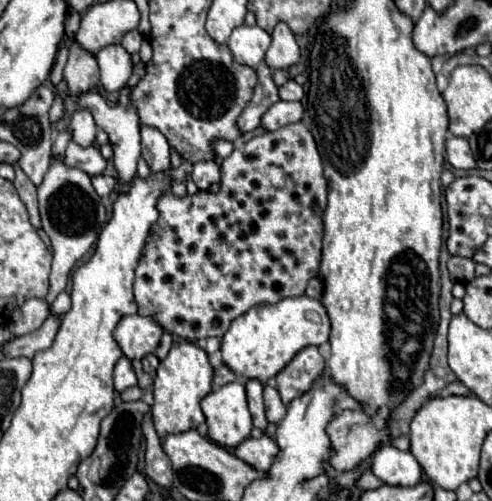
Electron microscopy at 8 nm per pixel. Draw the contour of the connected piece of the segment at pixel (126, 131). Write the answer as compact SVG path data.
M123 89L121 91L121 97L119 97L119 103L117 105L107 105L107 101L99 95L99 93L93 93L93 91L85 91L81 95L77 95L77 103L91 111L91 115L95 117L95 123L107 131L109 135L109 141L113 145L113 151L115 151L115 167L119 171L119 177L121 177L121 191L127 189L127 183L137 175L137 159L141 157L141 137L139 137L139 115L137 115L137 109L131 105L131 99L129 99L129 91L131 89Z

